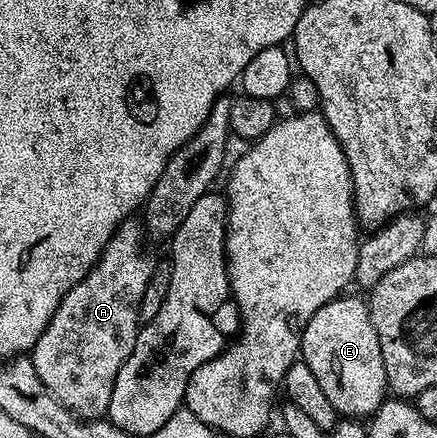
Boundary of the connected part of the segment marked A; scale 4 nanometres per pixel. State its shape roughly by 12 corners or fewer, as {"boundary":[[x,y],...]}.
{"boundary":[[123,221],[29,353],[85,420],[106,417],[157,267]]}

